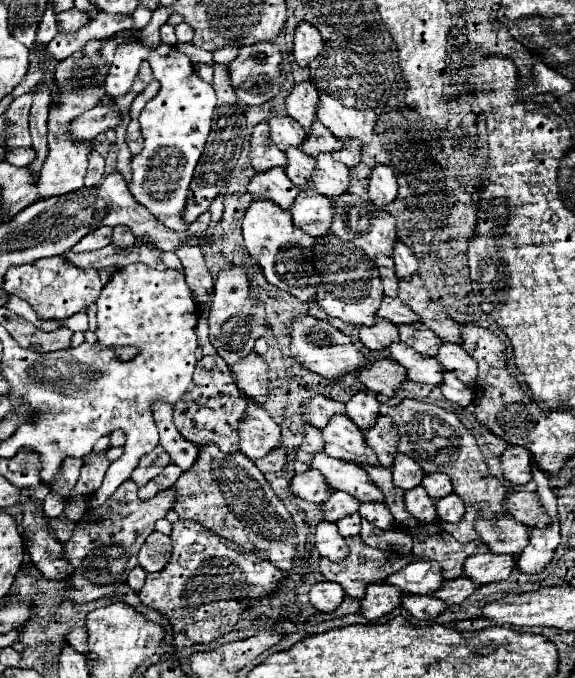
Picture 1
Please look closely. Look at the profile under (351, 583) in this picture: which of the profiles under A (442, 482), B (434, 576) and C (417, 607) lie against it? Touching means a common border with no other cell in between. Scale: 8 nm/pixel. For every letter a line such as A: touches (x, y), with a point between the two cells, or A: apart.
A: apart
B: touches (392, 575)
C: apart

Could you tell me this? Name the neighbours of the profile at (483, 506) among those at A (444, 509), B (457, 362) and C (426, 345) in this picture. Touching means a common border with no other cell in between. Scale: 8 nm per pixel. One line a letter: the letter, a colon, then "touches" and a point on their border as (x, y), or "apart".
A: touches (463, 514)
B: apart
C: apart

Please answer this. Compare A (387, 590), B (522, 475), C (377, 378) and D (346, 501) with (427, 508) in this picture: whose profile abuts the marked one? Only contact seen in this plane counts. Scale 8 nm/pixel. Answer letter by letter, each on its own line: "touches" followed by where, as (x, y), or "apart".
A: apart
B: apart
C: apart
D: apart

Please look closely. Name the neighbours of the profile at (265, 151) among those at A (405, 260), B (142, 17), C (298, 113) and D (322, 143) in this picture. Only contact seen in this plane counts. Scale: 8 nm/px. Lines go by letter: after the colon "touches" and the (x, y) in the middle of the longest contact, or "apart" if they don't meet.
A: apart
B: apart
C: apart
D: apart

